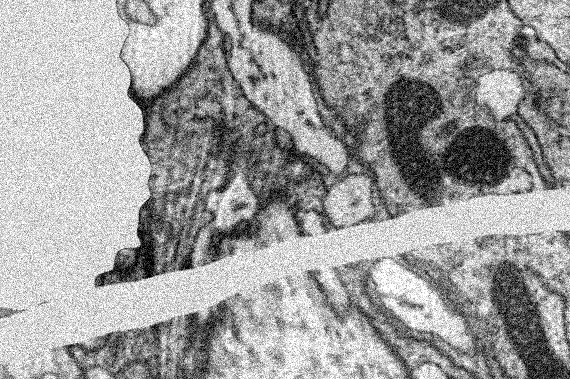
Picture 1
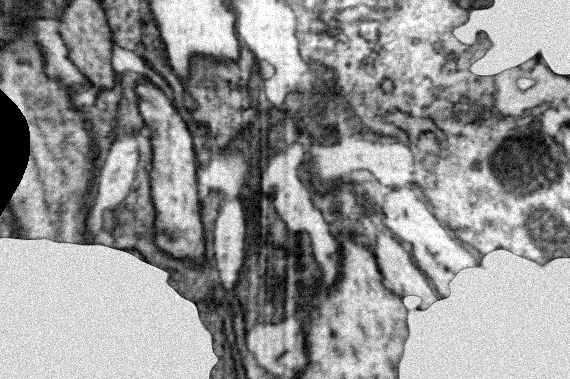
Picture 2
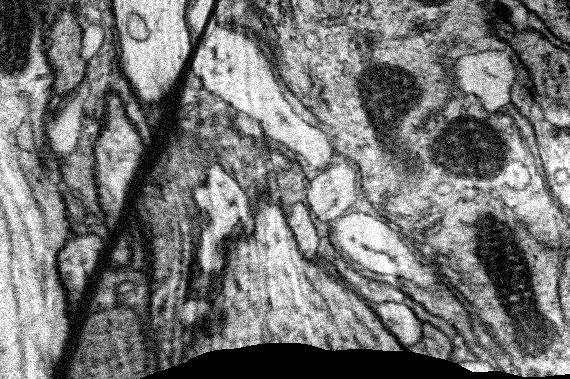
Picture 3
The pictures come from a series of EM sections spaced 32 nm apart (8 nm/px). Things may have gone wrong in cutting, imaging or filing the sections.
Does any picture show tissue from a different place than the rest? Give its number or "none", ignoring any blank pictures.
none

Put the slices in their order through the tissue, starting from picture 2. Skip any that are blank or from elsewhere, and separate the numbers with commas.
2, 3, 1

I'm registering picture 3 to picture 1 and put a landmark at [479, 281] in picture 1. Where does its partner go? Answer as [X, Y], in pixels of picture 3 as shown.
[460, 237]

